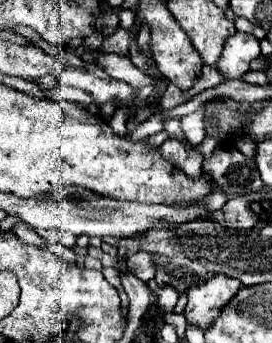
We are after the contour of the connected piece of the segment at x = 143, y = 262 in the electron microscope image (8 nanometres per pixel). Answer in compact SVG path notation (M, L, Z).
M137 252L137 254L133 254L133 256L129 256L127 258L127 268L129 268L129 272L133 272L139 280L143 280L143 282L149 282L149 280L153 280L153 276L155 276L155 266L153 266L153 254L149 254L149 252Z

